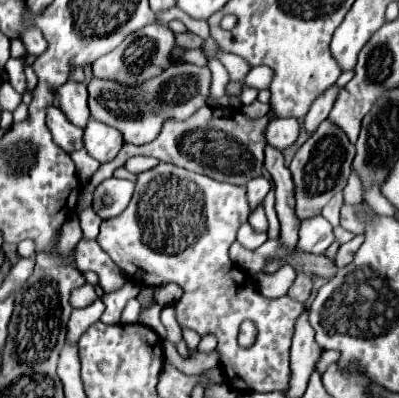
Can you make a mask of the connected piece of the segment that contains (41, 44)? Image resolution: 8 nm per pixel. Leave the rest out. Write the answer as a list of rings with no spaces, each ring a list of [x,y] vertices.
[[[27,29],[27,33],[23,33],[21,41],[25,43],[27,47],[27,53],[31,55],[43,55],[47,51],[47,41],[43,39],[43,35],[37,31],[37,29]]]

